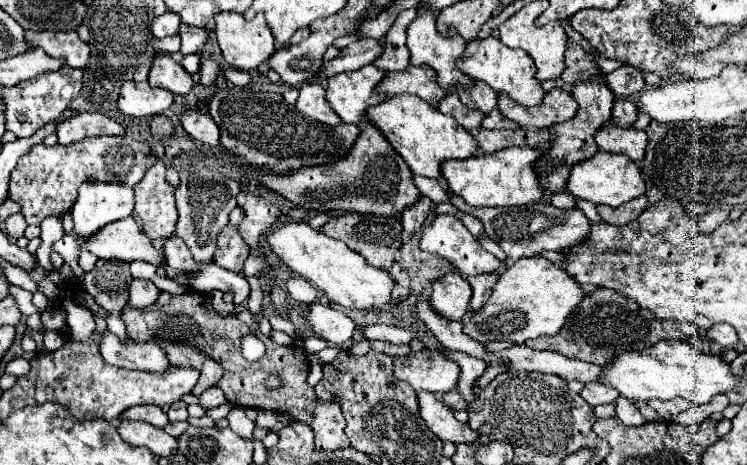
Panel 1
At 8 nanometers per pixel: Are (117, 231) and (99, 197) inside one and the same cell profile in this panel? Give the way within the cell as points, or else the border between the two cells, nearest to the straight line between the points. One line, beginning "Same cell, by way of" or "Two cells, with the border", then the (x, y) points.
Two cells, with the border (89, 237), (99, 232), (100, 228), (103, 228), (106, 224), (111, 224), (116, 220), (123, 220), (133, 215)

